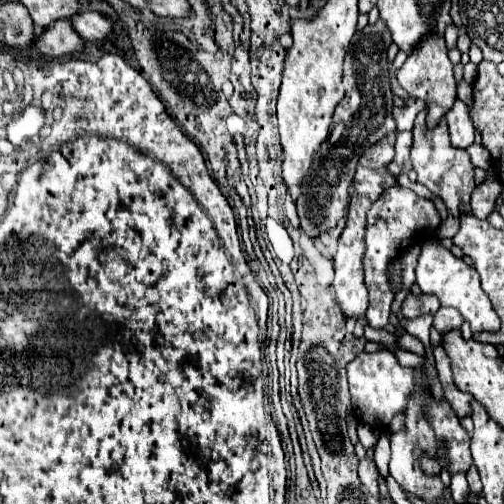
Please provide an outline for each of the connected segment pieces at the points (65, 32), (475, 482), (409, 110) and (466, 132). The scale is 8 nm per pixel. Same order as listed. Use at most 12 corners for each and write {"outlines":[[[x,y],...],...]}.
{"outlines":[[[54,21],[34,47],[58,59],[80,51],[82,39],[70,21]],[[472,465],[466,479],[470,492],[477,494],[482,491],[479,473]],[[416,100],[392,111],[397,131],[411,131],[417,114],[426,108]],[[456,99],[446,113],[450,141],[466,149],[474,143],[474,125],[466,105]]]}

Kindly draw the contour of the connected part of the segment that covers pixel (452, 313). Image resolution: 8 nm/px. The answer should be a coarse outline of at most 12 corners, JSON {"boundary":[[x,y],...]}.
{"boundary":[[452,307],[434,313],[434,329],[440,335],[460,329],[462,317]]}

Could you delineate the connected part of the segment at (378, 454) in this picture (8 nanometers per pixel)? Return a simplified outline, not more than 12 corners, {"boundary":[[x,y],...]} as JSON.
{"boundary":[[382,431],[374,445],[374,463],[382,477],[388,475],[390,431]]}

